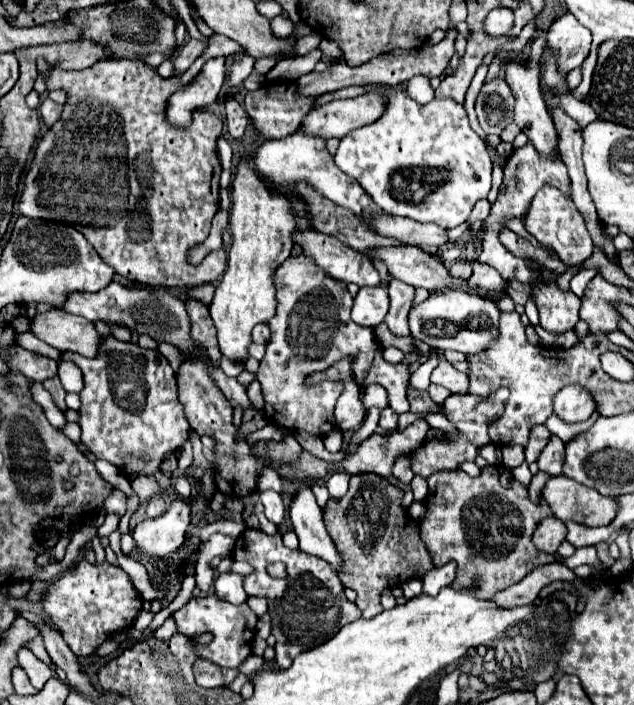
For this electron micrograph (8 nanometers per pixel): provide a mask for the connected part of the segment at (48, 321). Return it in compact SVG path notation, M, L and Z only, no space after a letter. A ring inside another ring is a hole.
M54 308L34 314L30 320L30 332L60 352L72 350L88 358L96 356L96 346L100 342L100 334L90 320Z

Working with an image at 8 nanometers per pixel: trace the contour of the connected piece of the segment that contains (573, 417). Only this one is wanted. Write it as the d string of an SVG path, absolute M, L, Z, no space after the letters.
M568 384L554 398L554 412L566 422L584 422L596 410L592 392L580 388L580 384Z

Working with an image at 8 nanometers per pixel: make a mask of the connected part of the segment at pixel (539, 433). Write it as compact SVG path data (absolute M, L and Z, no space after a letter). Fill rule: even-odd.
M542 424L535 425L531 429L528 444L526 444L526 448L524 448L524 454L526 454L526 462L528 462L528 464L532 464L532 462L538 458L540 450L546 446L548 438L550 438L550 432L548 432Z

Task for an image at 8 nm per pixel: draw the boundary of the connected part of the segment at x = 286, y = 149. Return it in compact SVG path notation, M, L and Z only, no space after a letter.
M294 132L292 136L286 136L282 140L266 140L254 152L254 168L264 180L276 186L304 182L312 186L316 192L320 192L322 196L326 196L328 200L332 200L334 204L352 210L356 216L372 216L382 212L372 202L372 198L364 192L364 188L356 184L356 180L352 180L350 176L340 172L340 168L336 168L336 162L328 154L326 142L322 138L312 138L302 132Z

